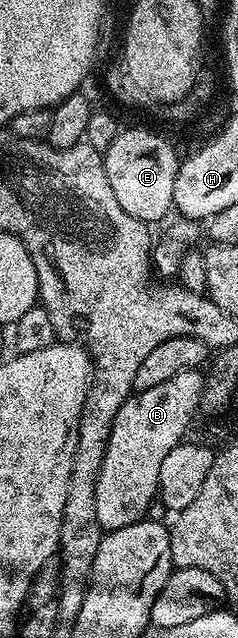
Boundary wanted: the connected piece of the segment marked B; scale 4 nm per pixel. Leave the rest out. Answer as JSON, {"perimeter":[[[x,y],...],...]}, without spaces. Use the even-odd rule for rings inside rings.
{"perimeter":[[[200,369],[178,371],[178,375],[166,379],[166,383],[158,383],[158,387],[146,387],[133,392],[126,403],[118,407],[118,415],[114,415],[114,423],[110,427],[106,455],[98,471],[98,492],[94,498],[98,502],[98,523],[103,529],[107,531],[130,527],[130,523],[145,520],[149,516],[152,502],[157,500],[160,492],[162,463],[166,460],[166,455],[170,455],[170,451],[189,436],[188,428],[200,413],[203,386],[204,373]]]}

